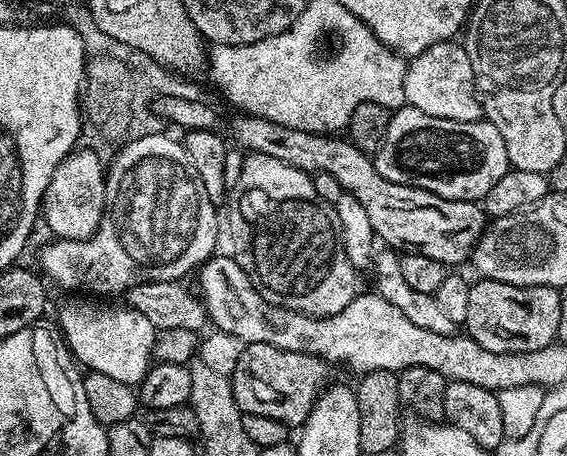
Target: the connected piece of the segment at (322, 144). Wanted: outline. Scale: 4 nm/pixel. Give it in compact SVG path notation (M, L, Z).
M235 116L239 117L232 119L231 129L235 132L236 139L240 141L238 144L244 150L273 155L273 159L281 159L281 163L289 163L289 167L297 167L301 171L312 175L316 173L333 175L333 179L337 179L337 183L341 183L343 190L352 193L357 199L357 203L361 203L361 207L365 207L375 236L384 246L396 251L420 253L429 259L437 259L442 265L454 267L454 265L461 264L462 261L464 264L470 258L472 251L475 249L475 244L489 224L489 218L483 212L482 204L474 201L445 199L433 191L425 191L412 185L387 181L385 175L381 175L375 170L374 160L342 136L297 131L289 127L281 127L281 123L273 123L264 117Z

